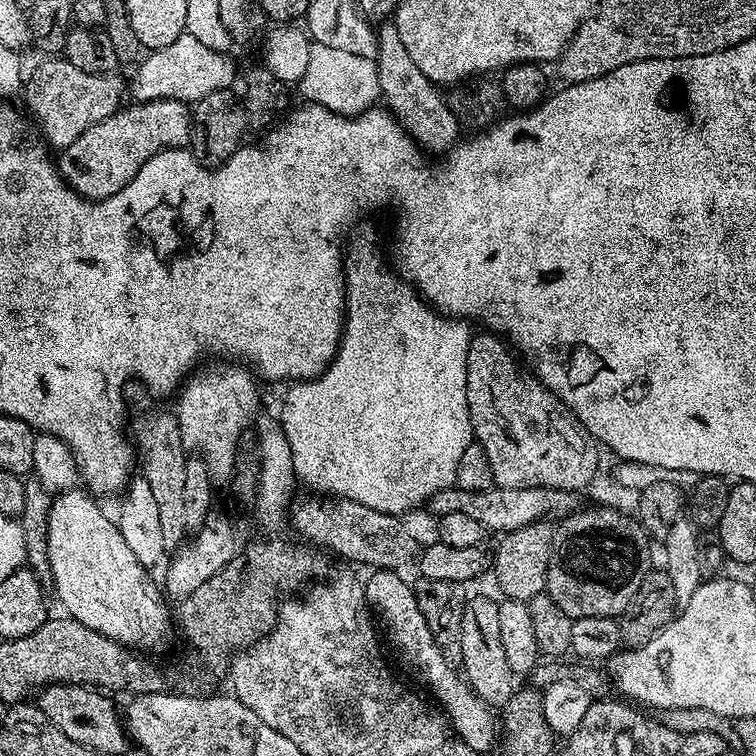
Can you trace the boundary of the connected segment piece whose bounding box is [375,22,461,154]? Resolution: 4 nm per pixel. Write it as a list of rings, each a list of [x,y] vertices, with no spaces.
[[[381,23],[376,41],[378,50],[375,61],[378,66],[380,95],[387,111],[396,117],[396,121],[407,130],[409,136],[425,153],[444,154],[455,148],[461,139],[460,124],[456,121],[451,106],[440,97],[441,89],[433,84],[430,78],[426,78],[426,74],[422,74],[418,66],[414,66],[414,58],[410,58],[410,53],[402,42],[402,34],[398,34],[395,23]]]

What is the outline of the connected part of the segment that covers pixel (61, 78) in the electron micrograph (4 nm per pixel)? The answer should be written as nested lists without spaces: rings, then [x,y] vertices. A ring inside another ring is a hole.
[[[48,58],[45,60],[48,61],[32,77],[30,75],[27,77],[22,88],[22,95],[24,94],[24,100],[28,103],[29,108],[27,111],[41,137],[53,149],[56,147],[56,150],[63,150],[66,146],[70,146],[70,142],[74,142],[74,138],[78,138],[78,134],[82,134],[90,126],[110,118],[115,112],[120,111],[122,107],[120,99],[126,96],[126,80],[125,77],[123,80],[116,72],[100,72],[99,74],[83,72],[78,70],[78,66],[71,64],[67,58]]]

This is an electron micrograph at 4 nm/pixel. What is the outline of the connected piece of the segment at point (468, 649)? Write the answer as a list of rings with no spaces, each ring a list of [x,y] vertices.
[[[476,596],[467,601],[462,618],[462,675],[468,687],[489,706],[503,706],[518,687],[517,677],[506,662],[502,638],[498,634],[498,603],[488,596]]]

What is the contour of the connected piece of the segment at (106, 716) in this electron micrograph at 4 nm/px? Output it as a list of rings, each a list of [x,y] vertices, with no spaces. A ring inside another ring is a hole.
[[[51,683],[39,689],[40,700],[38,707],[54,726],[66,734],[66,738],[72,740],[73,745],[85,744],[96,752],[120,752],[126,741],[126,728],[122,723],[122,716],[116,713],[112,705],[111,695],[97,690],[92,686],[85,686],[83,683]]]

